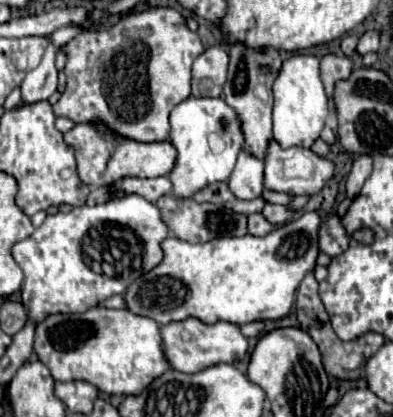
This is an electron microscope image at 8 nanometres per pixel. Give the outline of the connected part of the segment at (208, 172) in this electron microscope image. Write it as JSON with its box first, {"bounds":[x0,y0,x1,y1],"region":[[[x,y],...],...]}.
{"bounds":[170,97,244,197],"region":[[[188,97],[188,99],[184,99],[182,103],[178,103],[172,109],[170,125],[172,125],[170,141],[178,149],[176,167],[170,173],[176,197],[192,197],[196,191],[200,191],[212,183],[228,181],[228,177],[234,169],[234,163],[236,163],[236,155],[242,151],[244,135],[242,135],[238,113],[224,101],[224,97]]]}

